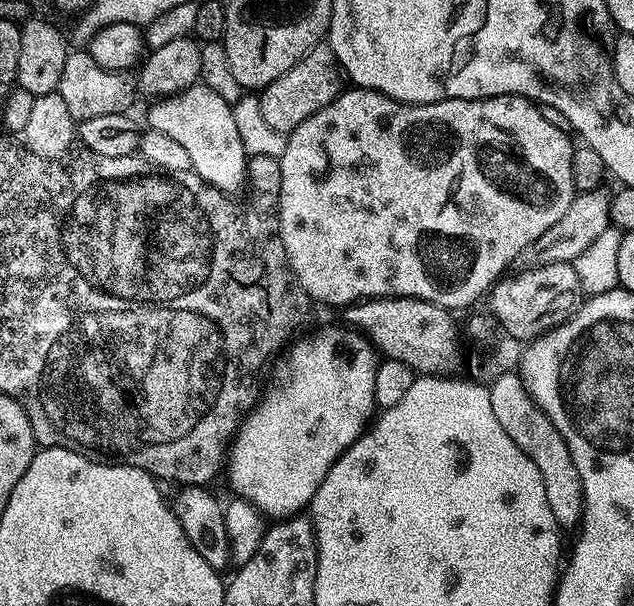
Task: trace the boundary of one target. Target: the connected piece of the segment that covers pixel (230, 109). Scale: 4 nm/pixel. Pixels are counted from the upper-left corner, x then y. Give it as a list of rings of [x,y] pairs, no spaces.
[[[190,84],[183,92],[174,92],[171,96],[156,99],[155,104],[147,112],[146,127],[153,132],[169,134],[173,142],[177,142],[189,154],[190,171],[196,172],[206,184],[212,184],[222,192],[233,194],[237,188],[243,188],[247,174],[248,154],[245,146],[241,146],[241,134],[237,134],[237,122],[233,122],[236,109],[221,94],[213,94],[204,84]]]

